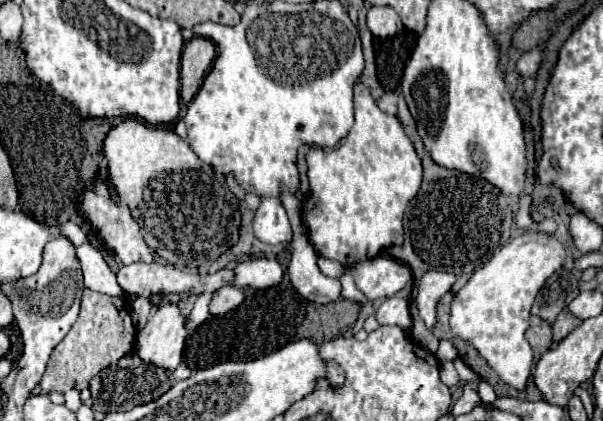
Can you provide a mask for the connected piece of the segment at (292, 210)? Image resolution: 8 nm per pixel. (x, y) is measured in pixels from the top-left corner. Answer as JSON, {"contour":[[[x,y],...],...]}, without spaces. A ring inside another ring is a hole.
{"contour":[[[282,194],[282,202],[284,202],[284,208],[288,210],[288,216],[290,216],[290,224],[292,224],[292,230],[294,230],[294,238],[290,242],[290,248],[292,248],[292,260],[290,260],[290,266],[288,266],[288,274],[290,274],[290,282],[292,286],[310,302],[316,302],[316,304],[328,304],[328,302],[334,302],[340,298],[340,292],[342,292],[342,284],[338,278],[330,278],[326,274],[320,272],[316,260],[318,256],[314,254],[314,248],[310,244],[310,238],[308,238],[308,232],[306,232],[306,224],[304,224],[304,218],[302,218],[302,202],[294,196],[294,194]]]}

